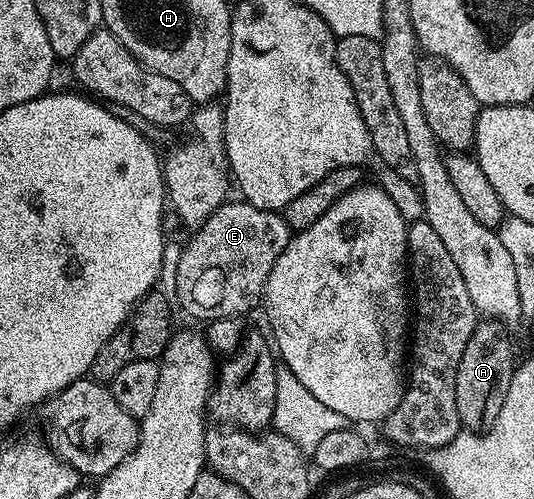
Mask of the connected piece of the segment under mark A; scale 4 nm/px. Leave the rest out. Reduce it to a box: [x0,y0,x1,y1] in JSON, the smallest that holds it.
[456,320,516,431]

